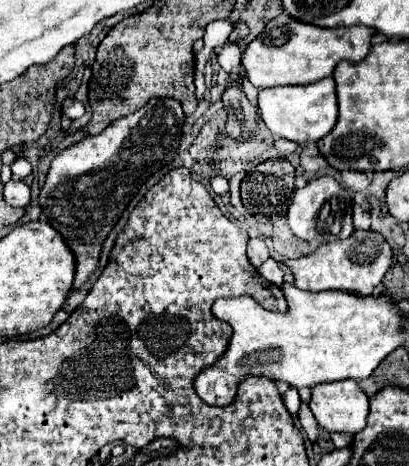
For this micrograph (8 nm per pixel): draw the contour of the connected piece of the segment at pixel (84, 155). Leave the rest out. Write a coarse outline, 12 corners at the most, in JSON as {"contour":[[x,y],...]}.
{"contour":[[153,98],[51,160],[43,220],[75,288],[137,190],[173,162],[185,114]]}

